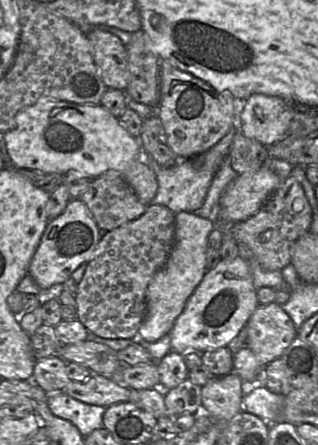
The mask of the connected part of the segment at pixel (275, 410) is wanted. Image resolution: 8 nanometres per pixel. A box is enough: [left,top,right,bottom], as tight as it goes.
[242,386,284,424]

